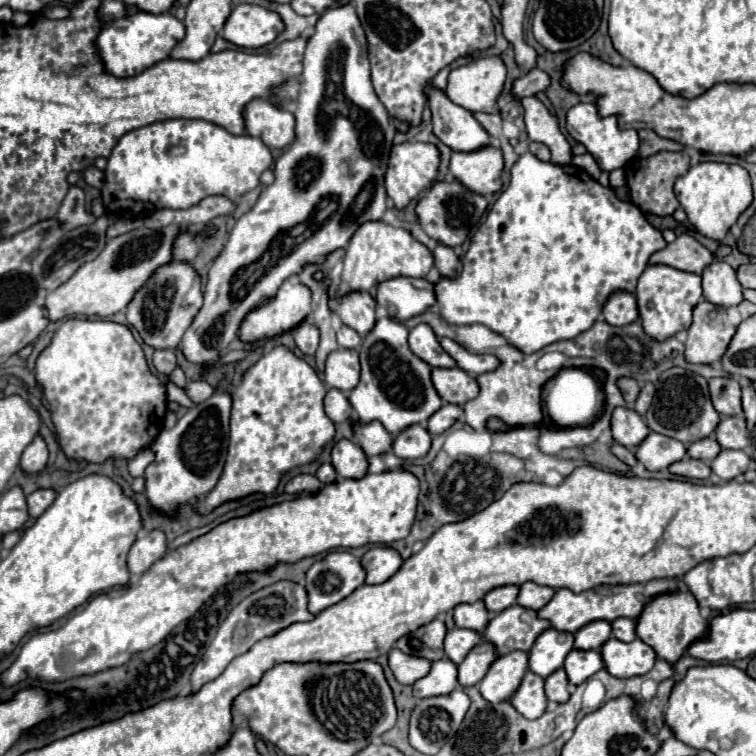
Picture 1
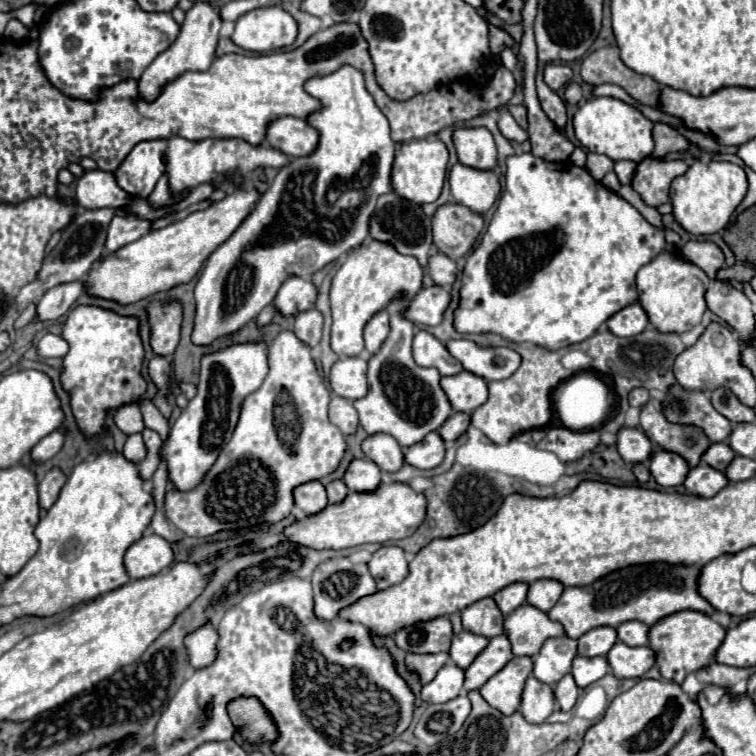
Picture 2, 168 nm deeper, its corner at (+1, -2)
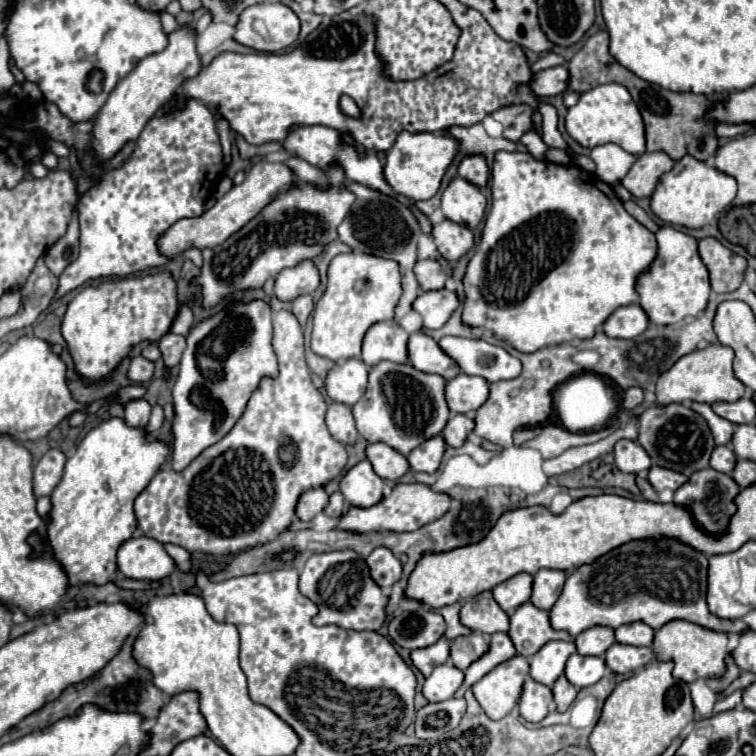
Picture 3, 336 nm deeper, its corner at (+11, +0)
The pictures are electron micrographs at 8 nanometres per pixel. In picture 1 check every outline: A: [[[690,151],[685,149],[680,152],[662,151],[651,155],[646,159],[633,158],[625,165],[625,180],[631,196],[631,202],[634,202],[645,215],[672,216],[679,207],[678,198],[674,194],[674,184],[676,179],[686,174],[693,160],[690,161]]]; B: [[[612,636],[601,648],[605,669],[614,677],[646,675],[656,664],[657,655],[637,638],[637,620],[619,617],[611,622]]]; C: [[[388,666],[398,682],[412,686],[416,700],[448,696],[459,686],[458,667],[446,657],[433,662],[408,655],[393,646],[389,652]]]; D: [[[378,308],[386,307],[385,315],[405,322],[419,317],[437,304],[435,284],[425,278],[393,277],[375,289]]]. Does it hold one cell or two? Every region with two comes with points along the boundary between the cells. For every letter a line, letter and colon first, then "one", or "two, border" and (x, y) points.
A: one
B: two, border (612, 636), (625, 642), (636, 638)
C: two, border (432, 661), (427, 674), (411, 685)
D: one

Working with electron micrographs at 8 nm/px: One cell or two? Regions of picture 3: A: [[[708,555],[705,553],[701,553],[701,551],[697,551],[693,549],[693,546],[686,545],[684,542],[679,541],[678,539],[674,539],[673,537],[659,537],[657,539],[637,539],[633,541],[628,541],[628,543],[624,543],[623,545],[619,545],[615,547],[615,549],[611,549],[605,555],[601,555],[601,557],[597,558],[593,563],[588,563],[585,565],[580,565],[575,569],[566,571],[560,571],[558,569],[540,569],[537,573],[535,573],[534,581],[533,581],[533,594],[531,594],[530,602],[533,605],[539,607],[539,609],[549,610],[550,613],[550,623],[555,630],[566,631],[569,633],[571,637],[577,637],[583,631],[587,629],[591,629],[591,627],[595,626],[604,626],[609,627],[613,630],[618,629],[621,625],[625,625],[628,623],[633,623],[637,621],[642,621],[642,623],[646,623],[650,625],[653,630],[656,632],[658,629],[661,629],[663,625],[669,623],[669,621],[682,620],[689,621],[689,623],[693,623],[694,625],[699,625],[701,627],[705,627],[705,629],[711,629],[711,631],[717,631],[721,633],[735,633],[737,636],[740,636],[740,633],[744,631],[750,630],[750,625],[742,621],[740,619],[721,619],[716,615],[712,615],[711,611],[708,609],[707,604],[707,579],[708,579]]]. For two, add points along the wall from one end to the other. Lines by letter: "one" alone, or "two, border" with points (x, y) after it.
A: two, border (567, 572), (560, 593), (550, 610)

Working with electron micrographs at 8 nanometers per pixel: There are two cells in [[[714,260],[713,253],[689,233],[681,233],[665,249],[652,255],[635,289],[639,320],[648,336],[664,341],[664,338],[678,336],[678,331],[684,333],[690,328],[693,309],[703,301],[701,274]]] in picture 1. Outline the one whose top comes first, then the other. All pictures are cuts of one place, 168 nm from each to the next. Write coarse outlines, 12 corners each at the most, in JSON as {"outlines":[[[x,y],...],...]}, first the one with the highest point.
{"outlines":[[[681,233],[652,255],[663,264],[701,275],[715,258],[703,243]],[[649,264],[639,320],[657,341],[690,328],[701,275]]]}

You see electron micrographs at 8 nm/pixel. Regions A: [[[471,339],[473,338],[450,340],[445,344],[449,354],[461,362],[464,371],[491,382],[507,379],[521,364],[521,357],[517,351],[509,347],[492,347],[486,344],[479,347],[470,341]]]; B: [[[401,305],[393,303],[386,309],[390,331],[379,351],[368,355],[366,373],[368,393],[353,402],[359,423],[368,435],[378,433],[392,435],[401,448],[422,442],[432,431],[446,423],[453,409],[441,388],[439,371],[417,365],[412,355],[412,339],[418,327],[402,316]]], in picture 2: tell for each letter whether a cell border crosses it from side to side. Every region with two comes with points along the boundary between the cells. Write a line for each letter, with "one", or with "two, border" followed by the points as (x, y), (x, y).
A: one
B: one

